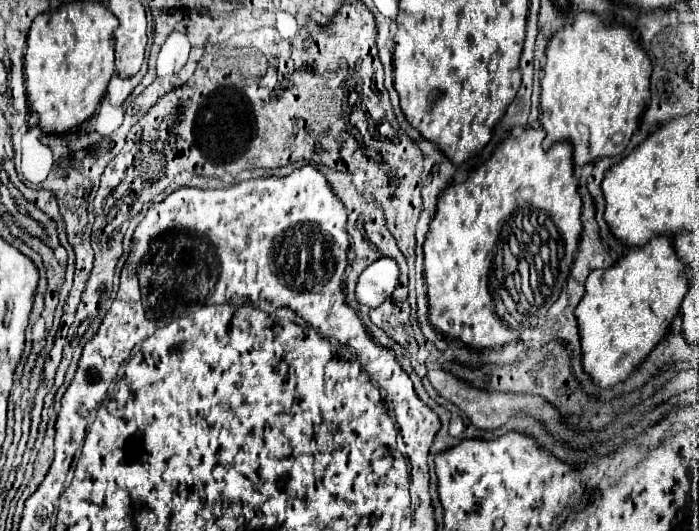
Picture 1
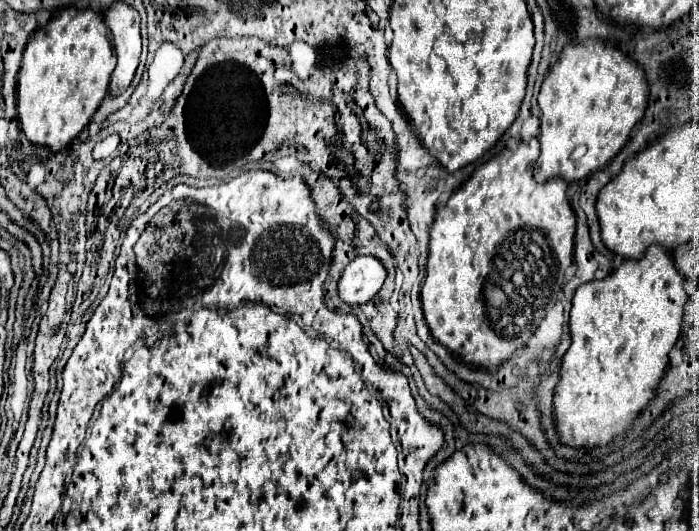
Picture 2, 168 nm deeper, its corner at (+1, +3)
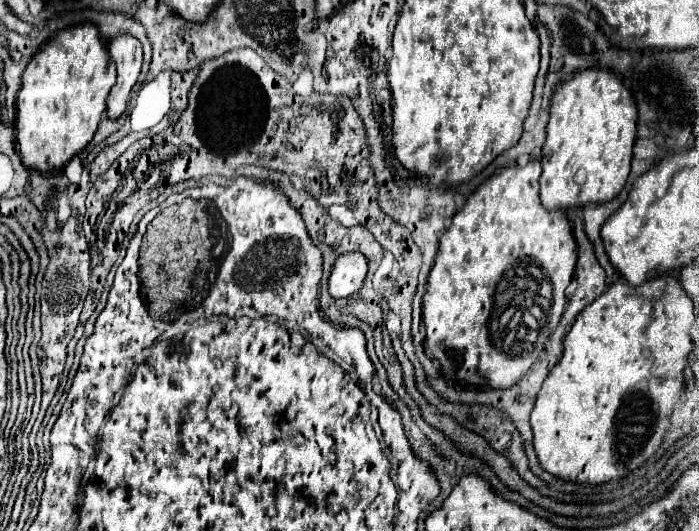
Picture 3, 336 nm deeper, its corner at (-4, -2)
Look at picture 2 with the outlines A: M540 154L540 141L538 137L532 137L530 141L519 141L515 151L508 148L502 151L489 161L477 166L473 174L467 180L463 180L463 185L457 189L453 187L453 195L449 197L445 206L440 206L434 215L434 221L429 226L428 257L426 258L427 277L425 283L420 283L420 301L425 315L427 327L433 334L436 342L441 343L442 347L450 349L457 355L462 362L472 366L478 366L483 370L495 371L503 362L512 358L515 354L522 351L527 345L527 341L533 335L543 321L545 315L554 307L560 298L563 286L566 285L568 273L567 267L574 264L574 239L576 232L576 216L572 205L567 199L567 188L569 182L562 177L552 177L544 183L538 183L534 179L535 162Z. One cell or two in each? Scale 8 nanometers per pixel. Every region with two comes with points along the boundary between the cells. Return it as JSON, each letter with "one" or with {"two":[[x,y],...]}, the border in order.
{"A":"one"}

